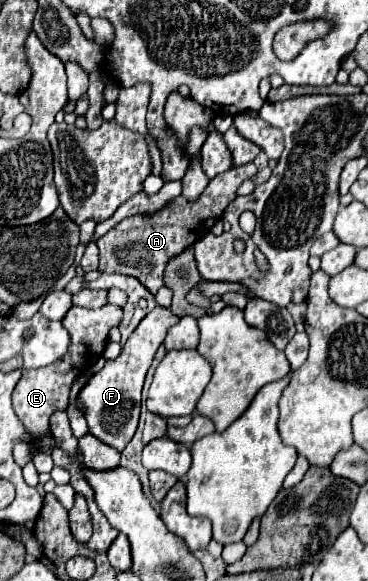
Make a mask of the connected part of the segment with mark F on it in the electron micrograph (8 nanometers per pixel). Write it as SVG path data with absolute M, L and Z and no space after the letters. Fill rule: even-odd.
M155 307L131 333L129 341L125 343L121 355L115 361L107 361L105 367L89 379L89 383L81 389L79 397L87 405L87 425L91 435L95 435L105 445L115 447L117 451L123 451L125 445L133 439L137 423L139 423L139 409L141 409L141 387L145 381L145 373L151 367L151 361L163 343L169 327L173 327L179 321L177 315L171 313L171 309Z

